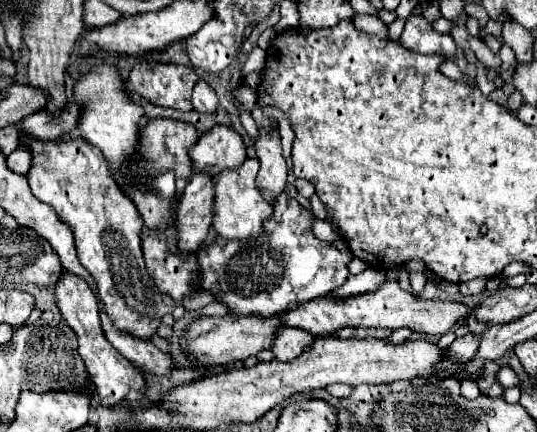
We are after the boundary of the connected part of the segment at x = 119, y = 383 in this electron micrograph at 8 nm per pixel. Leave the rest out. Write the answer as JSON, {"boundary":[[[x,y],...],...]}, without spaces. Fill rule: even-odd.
{"boundary":[[[63,270],[59,282],[55,284],[55,302],[59,306],[61,316],[67,320],[67,324],[71,326],[71,330],[77,334],[79,340],[79,356],[85,362],[85,368],[91,376],[91,382],[97,388],[97,394],[101,398],[103,406],[113,406],[119,404],[129,390],[137,390],[143,392],[145,390],[145,380],[141,376],[141,370],[137,366],[133,366],[131,362],[127,362],[105,338],[103,330],[101,330],[101,320],[99,320],[99,302],[95,298],[95,294],[91,292],[89,284],[83,282],[81,278],[75,278],[75,274],[67,274]]]}

